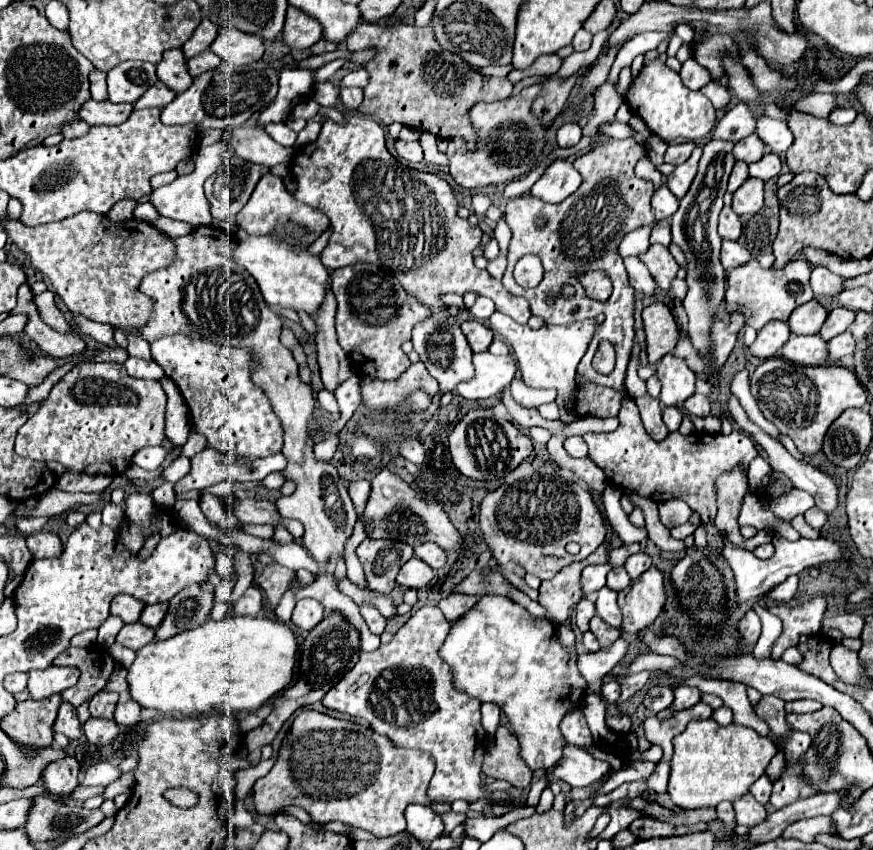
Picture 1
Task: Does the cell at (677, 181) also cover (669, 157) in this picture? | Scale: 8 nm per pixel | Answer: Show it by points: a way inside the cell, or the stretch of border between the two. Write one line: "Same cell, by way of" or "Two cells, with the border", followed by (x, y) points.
Two cells, with the border (676, 167), (678, 164), (683, 164), (687, 159), (689, 159), (691, 153), (693, 152), (693, 149), (696, 147), (696, 143)

